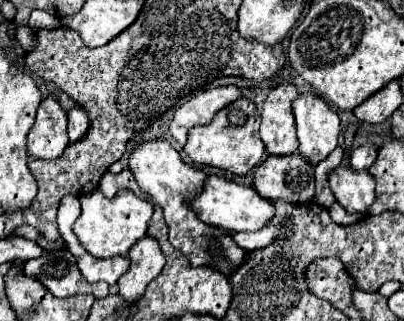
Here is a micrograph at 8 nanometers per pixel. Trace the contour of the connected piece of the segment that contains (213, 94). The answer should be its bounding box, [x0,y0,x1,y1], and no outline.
[170,85,242,145]

